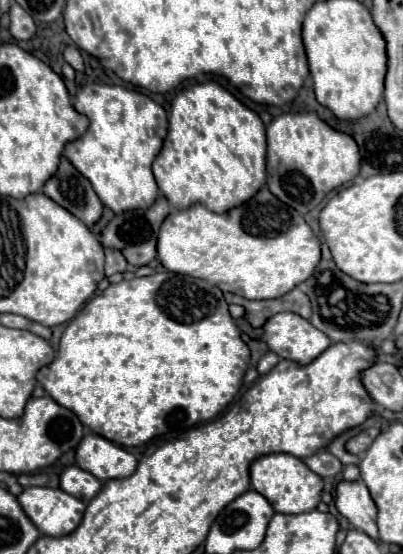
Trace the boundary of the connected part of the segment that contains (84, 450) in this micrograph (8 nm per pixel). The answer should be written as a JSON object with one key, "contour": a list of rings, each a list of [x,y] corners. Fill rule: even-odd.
{"contour":[[[89,433],[83,437],[75,451],[75,463],[83,471],[99,477],[99,481],[107,481],[129,477],[135,471],[137,459],[113,441]]]}

